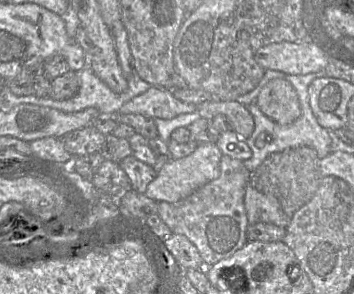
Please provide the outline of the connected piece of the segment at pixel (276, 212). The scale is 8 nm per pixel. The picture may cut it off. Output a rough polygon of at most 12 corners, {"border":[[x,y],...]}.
{"border":[[249,182],[244,206],[248,225],[290,222],[273,196]]}

